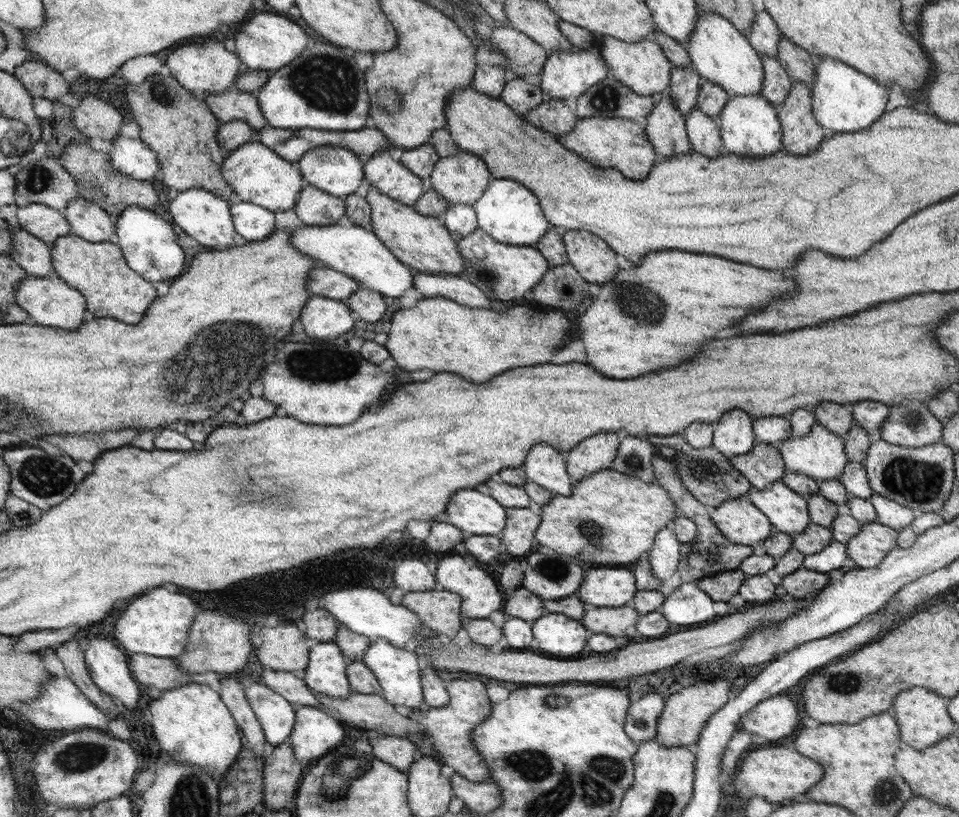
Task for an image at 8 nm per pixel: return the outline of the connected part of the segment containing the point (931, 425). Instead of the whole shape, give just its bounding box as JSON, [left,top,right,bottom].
[877,402,943,448]

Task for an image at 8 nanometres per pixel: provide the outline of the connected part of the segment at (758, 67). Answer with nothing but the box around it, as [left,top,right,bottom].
[684,10,765,97]

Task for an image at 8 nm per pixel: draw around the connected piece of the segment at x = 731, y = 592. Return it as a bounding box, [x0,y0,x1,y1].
[697,569,745,602]

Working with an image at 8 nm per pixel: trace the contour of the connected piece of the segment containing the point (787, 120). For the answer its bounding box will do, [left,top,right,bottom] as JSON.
[778,82,828,155]

